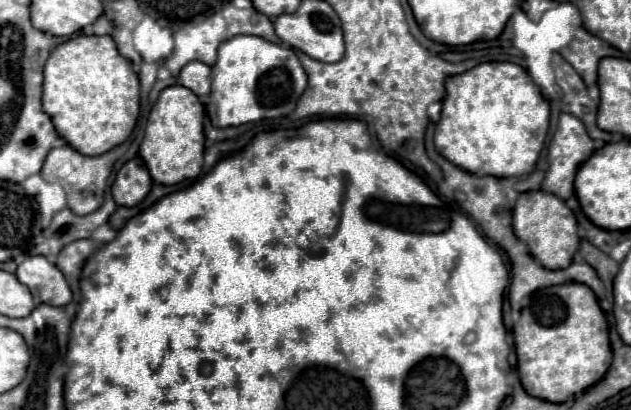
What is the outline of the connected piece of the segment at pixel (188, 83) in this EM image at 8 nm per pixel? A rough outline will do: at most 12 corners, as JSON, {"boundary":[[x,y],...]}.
{"boundary":[[187,63],[177,83],[197,97],[209,95],[211,67]]}

